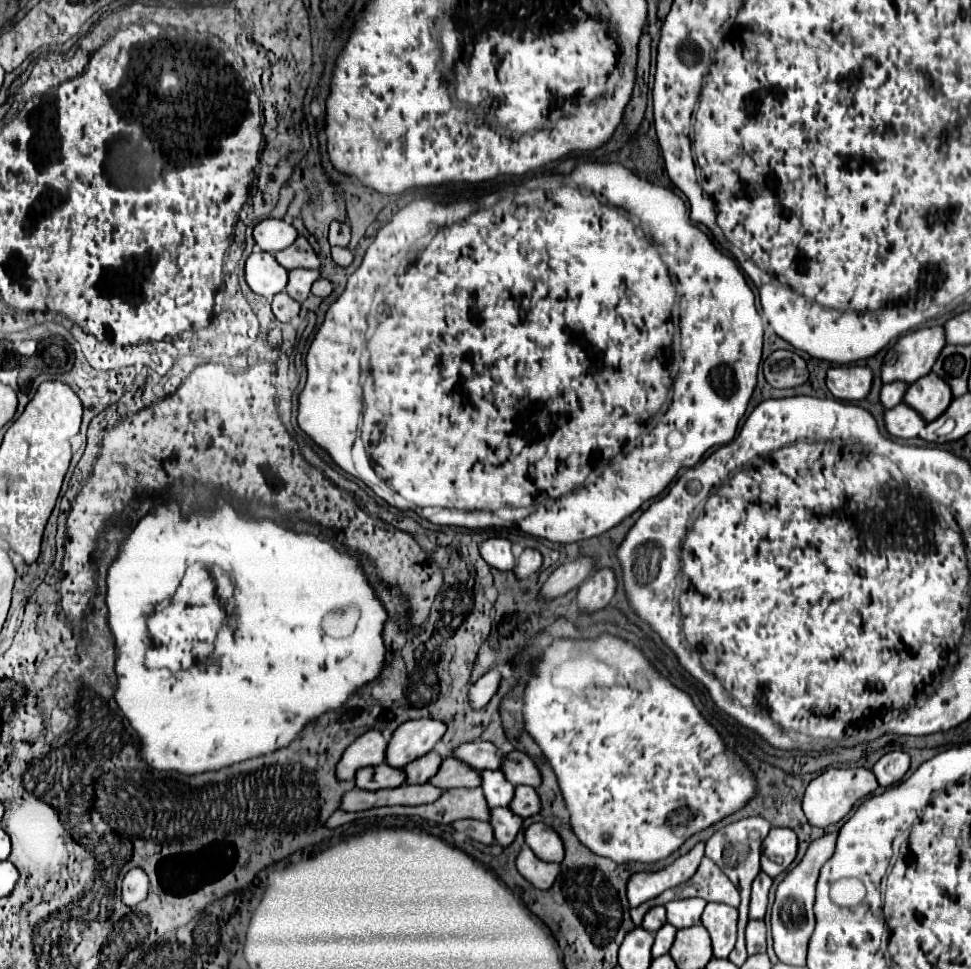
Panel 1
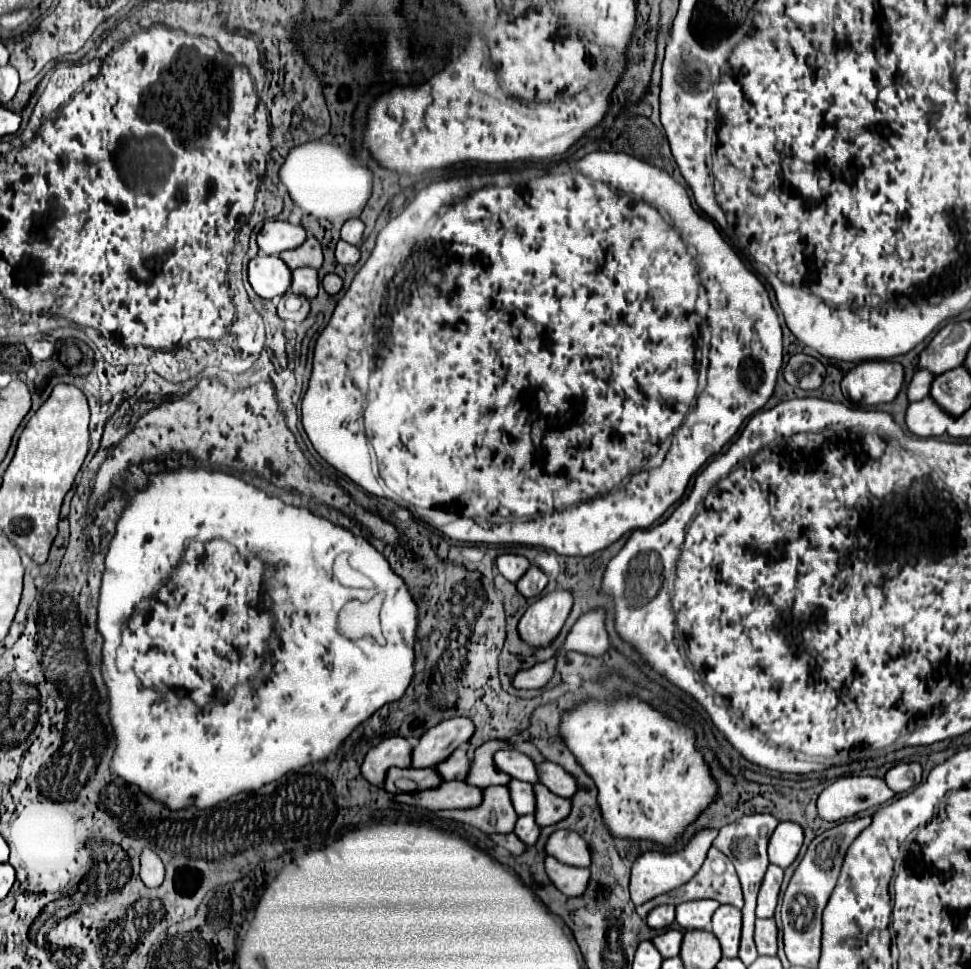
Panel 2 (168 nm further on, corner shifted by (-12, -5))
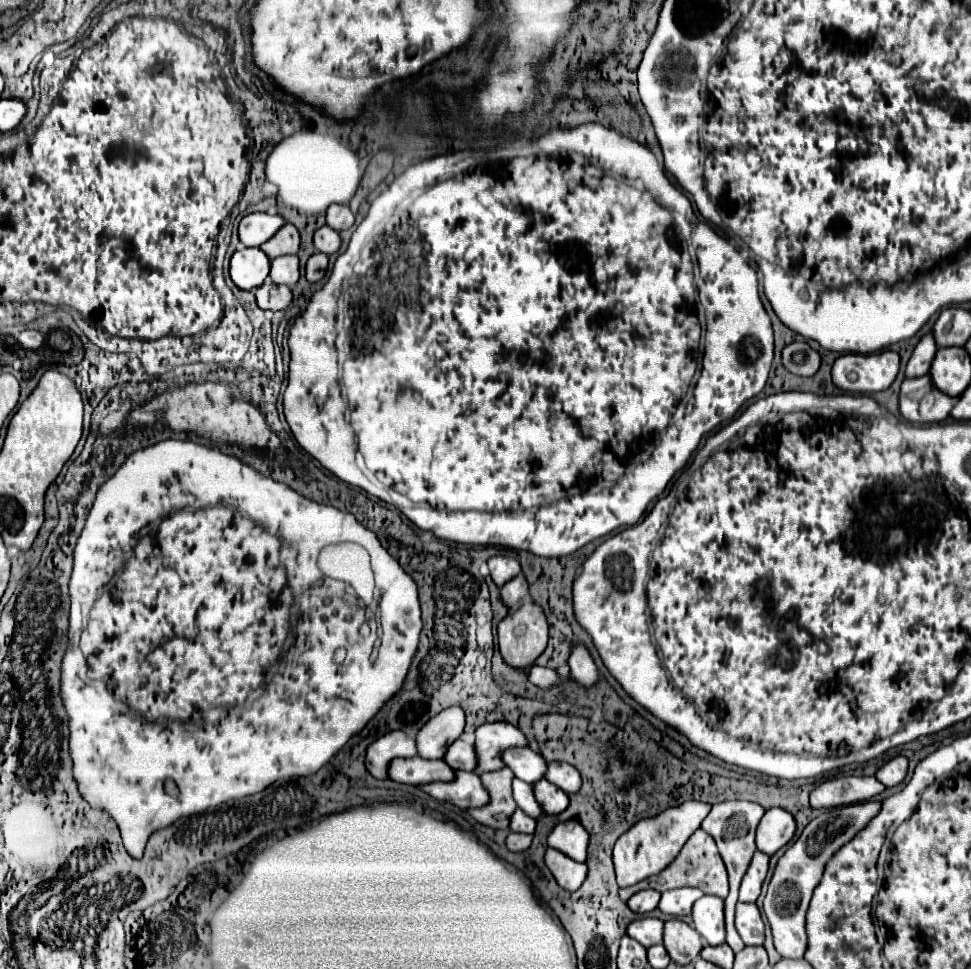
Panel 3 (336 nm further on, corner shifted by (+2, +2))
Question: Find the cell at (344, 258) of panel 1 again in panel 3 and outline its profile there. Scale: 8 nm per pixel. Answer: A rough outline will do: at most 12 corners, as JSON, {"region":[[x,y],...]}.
{"region":[[328,225],[316,229],[314,247],[332,255],[340,249],[340,237]]}

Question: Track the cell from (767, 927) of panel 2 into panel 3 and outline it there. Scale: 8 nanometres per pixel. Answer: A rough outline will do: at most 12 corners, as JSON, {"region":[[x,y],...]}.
{"region":[[756,903],[736,905],[736,929],[746,945],[764,943]]}

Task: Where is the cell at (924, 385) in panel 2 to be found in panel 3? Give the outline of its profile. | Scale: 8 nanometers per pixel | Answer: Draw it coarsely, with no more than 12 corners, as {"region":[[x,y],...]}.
{"region":[[932,333],[918,341],[906,377],[926,375],[938,345]]}

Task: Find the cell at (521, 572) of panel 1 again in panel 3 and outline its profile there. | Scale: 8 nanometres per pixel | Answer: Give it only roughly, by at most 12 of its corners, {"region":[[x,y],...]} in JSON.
{"region":[[524,575],[508,581],[500,589],[508,611],[516,611],[528,595]]}

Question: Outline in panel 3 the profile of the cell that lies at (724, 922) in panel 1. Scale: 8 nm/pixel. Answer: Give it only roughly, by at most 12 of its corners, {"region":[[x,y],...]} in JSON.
{"region":[[700,897],[692,907],[696,931],[708,945],[726,941],[724,901]]}

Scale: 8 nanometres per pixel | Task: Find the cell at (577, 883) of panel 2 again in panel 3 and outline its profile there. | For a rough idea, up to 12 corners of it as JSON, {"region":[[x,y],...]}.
{"region":[[556,849],[546,863],[560,887],[578,891],[588,873]]}

